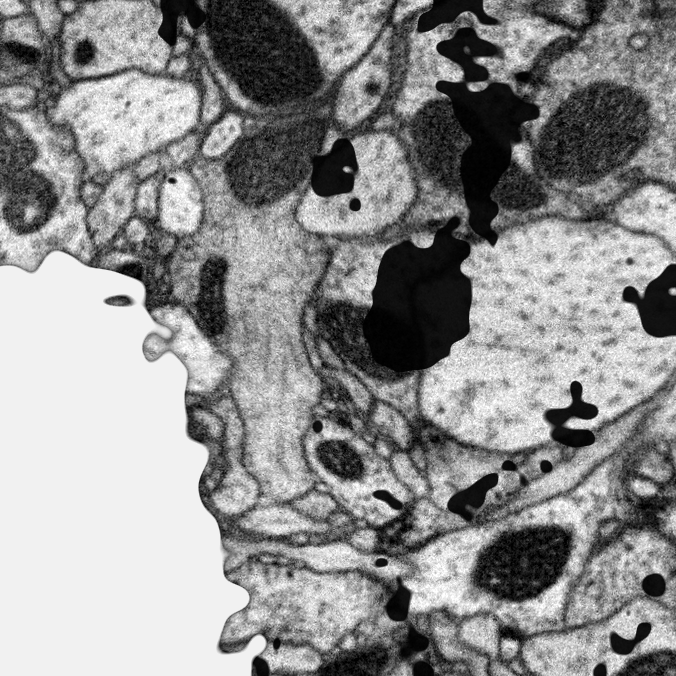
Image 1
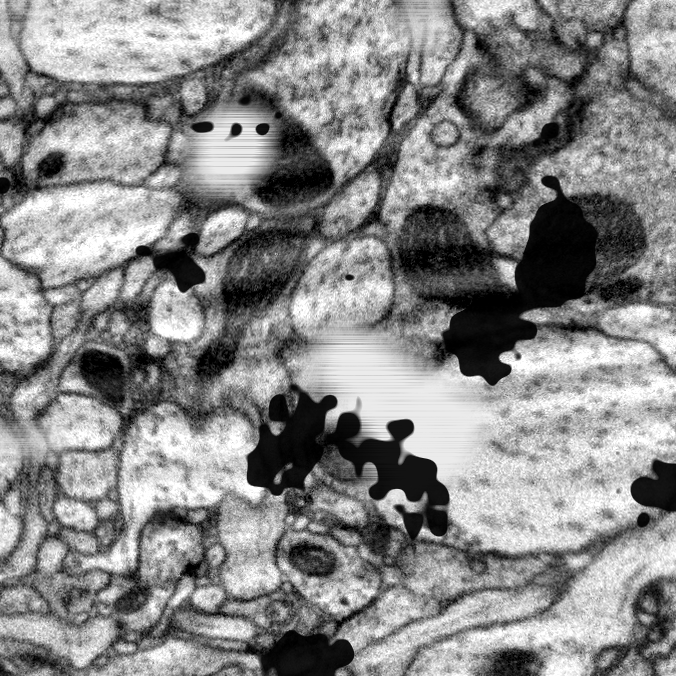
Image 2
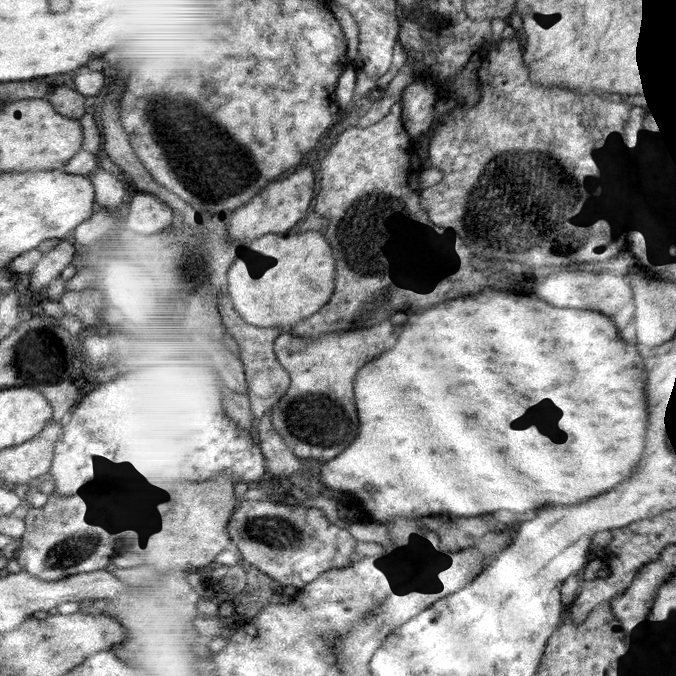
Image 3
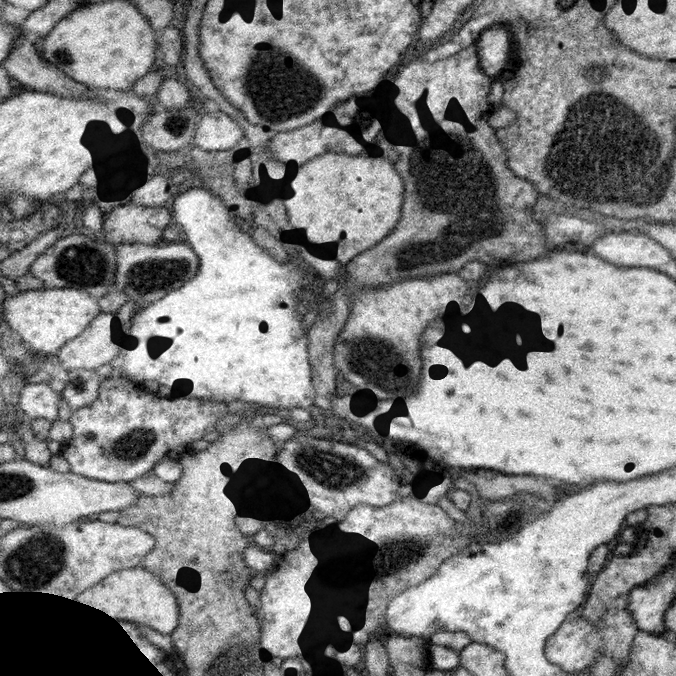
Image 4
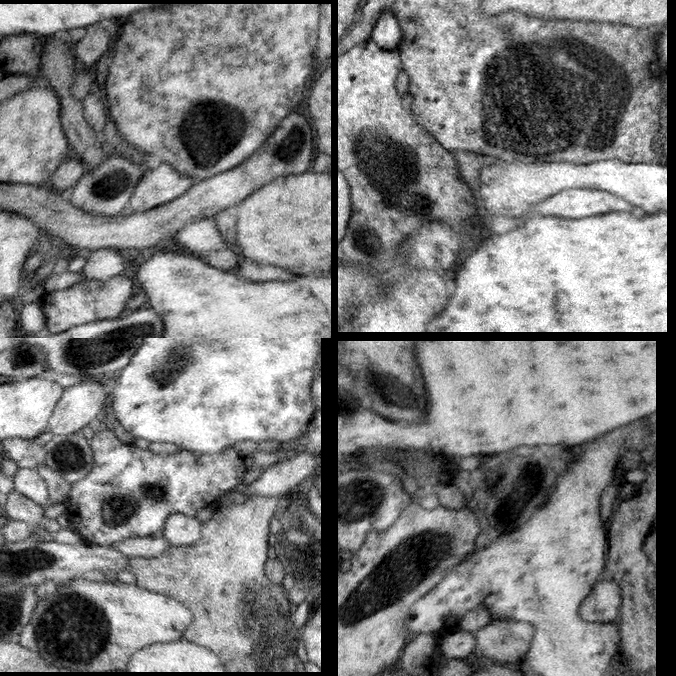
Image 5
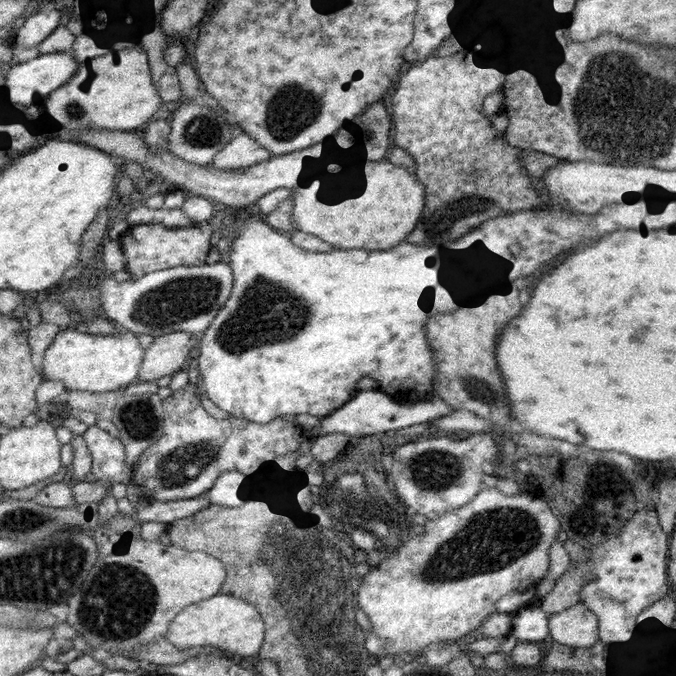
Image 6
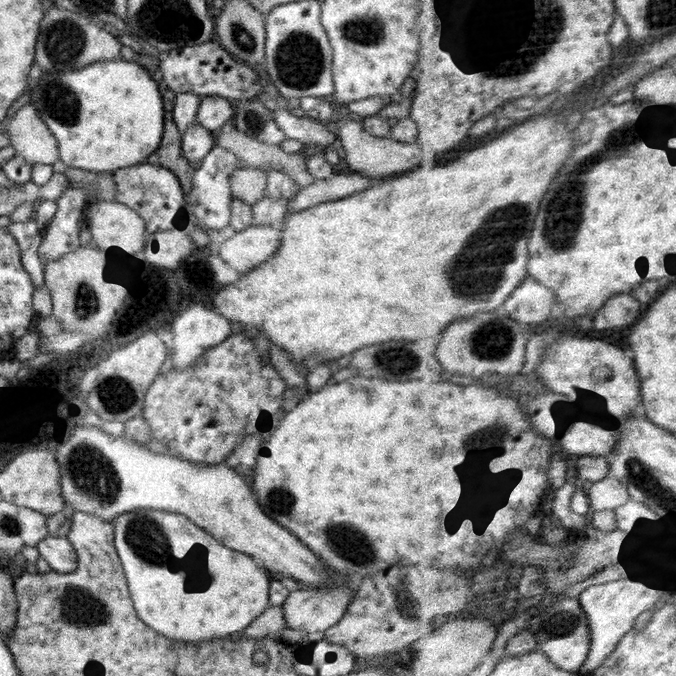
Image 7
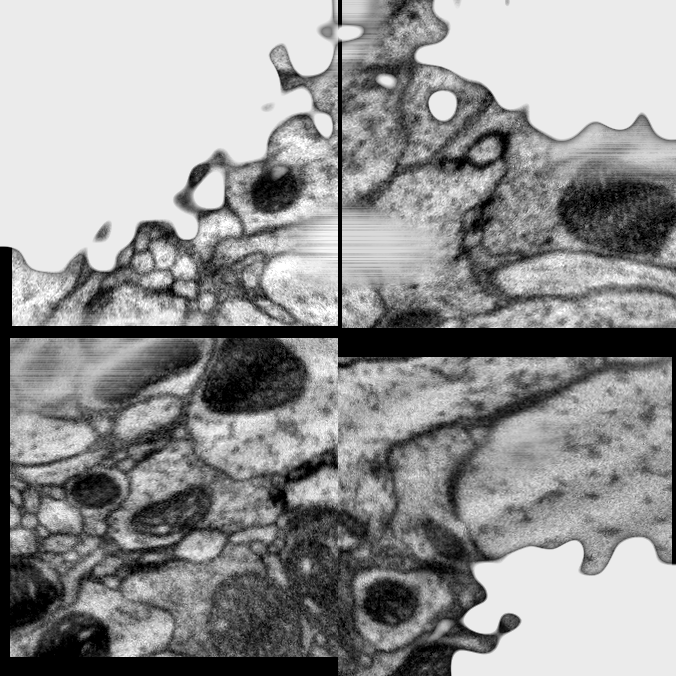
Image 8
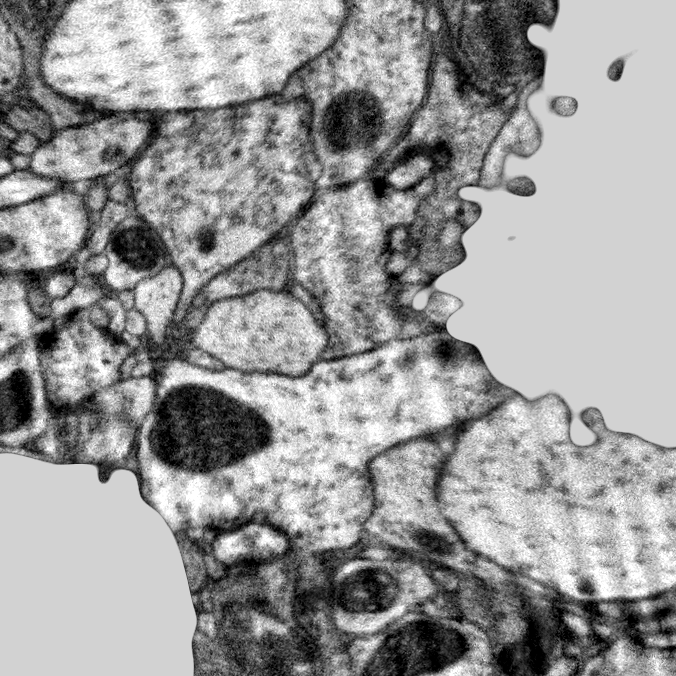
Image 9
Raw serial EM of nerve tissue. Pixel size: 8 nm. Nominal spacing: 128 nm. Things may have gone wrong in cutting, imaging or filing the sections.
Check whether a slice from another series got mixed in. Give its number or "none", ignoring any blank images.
7

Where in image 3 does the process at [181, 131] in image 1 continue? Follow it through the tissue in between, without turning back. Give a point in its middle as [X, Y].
[9, 212]

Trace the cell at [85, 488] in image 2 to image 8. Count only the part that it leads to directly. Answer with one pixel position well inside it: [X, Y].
[149, 415]

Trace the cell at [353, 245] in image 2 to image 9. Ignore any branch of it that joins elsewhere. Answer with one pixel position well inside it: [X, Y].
[274, 332]

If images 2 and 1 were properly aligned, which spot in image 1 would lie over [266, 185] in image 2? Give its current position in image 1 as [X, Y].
[253, 91]

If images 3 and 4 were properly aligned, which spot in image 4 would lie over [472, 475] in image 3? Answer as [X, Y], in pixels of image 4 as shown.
[525, 435]

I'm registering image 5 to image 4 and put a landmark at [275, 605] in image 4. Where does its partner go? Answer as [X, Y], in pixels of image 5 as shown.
[310, 656]

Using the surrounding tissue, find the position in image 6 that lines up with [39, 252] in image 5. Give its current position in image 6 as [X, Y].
[134, 190]

